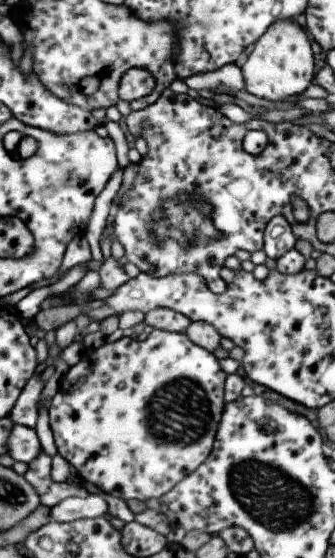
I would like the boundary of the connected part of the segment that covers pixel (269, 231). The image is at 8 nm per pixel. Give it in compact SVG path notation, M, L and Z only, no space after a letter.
M273 216L262 229L262 250L267 257L276 260L293 248L296 237L283 216Z

